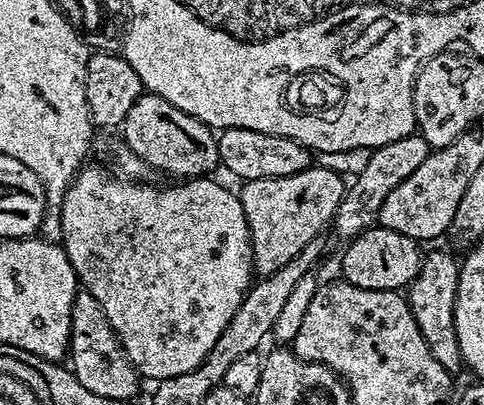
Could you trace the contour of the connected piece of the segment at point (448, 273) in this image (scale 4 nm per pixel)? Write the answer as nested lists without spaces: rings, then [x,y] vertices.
[[[436,250],[433,254],[425,253],[418,276],[406,290],[408,307],[412,309],[418,332],[422,332],[434,360],[438,360],[438,364],[442,364],[442,368],[446,368],[453,376],[459,375],[459,370],[464,366],[462,348],[458,346],[458,328],[454,326],[459,275],[460,262],[454,255],[447,254],[444,250]]]

